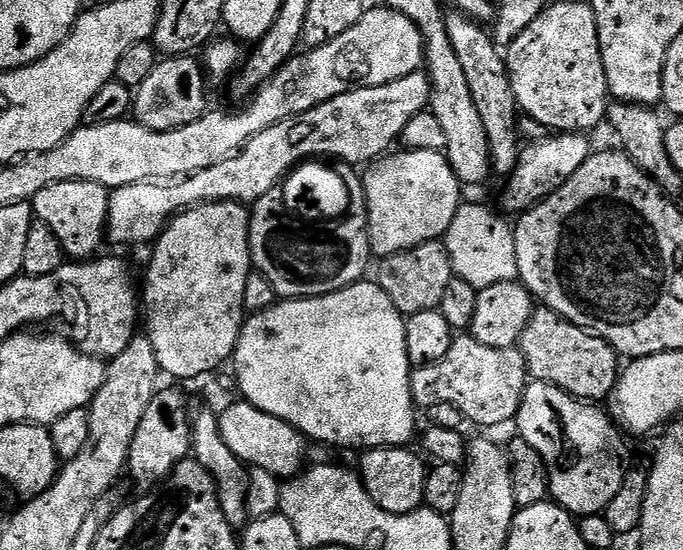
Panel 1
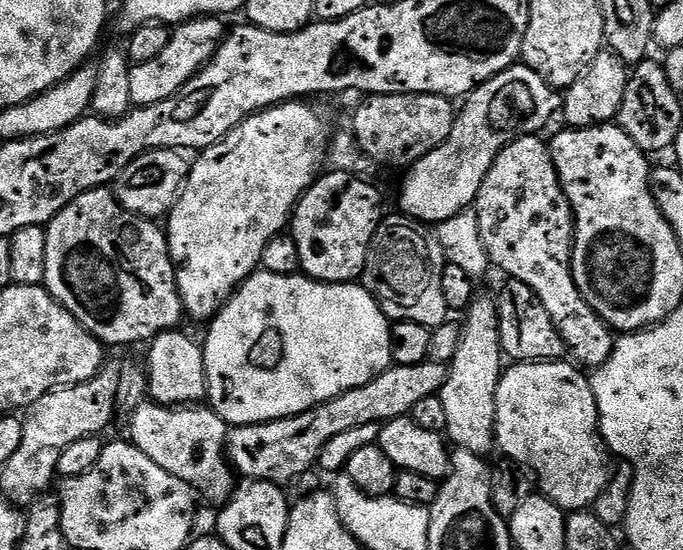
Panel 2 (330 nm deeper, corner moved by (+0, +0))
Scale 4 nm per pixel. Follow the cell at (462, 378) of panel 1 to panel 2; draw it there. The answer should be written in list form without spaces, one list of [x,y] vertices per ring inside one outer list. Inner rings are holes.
[[[425,362],[418,366],[395,365],[376,376],[369,384],[344,392],[333,400],[322,402],[297,416],[271,420],[261,424],[238,424],[229,427],[226,455],[229,464],[244,480],[261,480],[288,486],[291,480],[307,474],[317,467],[322,446],[354,426],[385,425],[389,420],[407,417],[422,398],[437,395],[446,382],[445,365]]]

